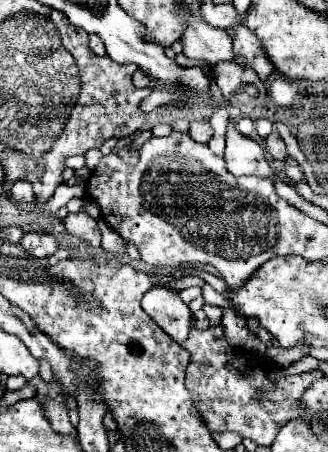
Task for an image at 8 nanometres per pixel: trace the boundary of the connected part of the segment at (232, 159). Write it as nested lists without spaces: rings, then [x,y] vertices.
[[[234,121],[228,125],[226,133],[226,167],[232,175],[256,175],[256,177],[274,177],[264,149],[250,137],[240,135],[234,129]]]

